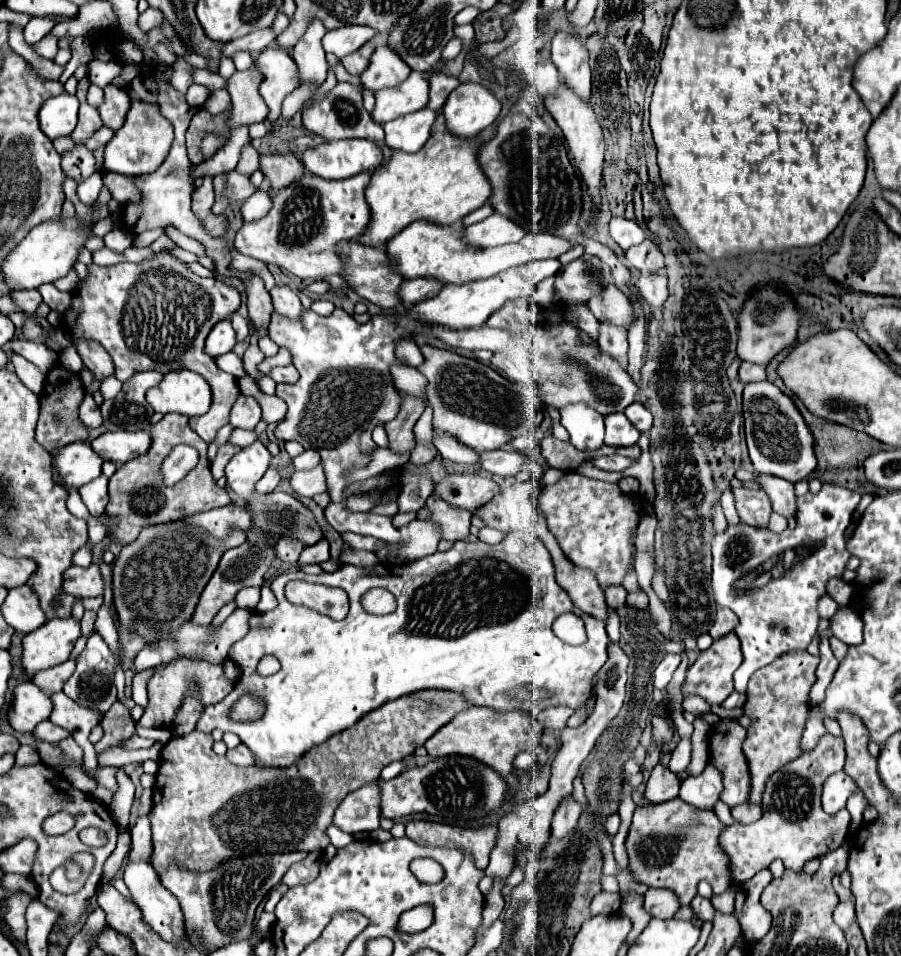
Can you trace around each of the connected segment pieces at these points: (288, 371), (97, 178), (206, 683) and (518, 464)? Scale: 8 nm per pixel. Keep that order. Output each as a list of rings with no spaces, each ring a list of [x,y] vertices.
[[[294,365],[290,367],[274,367],[270,371],[270,377],[276,381],[276,383],[296,383],[300,379],[300,373],[296,371]]]
[[[94,173],[86,181],[78,183],[78,197],[80,197],[82,203],[90,205],[90,203],[94,203],[98,199],[100,189],[102,189],[102,175],[100,173]]]
[[[176,659],[166,669],[158,671],[150,677],[150,681],[148,681],[148,707],[146,707],[144,715],[140,717],[140,721],[136,725],[138,727],[164,727],[164,729],[170,729],[172,715],[174,715],[174,711],[178,711],[178,707],[184,699],[184,691],[188,689],[190,681],[194,681],[200,687],[204,705],[212,705],[212,703],[222,701],[234,687],[234,683],[226,679],[222,665],[214,665],[214,663],[206,663],[206,661],[192,661],[192,659]]]
[[[496,449],[496,451],[484,451],[480,455],[482,469],[490,471],[492,475],[500,477],[514,477],[526,463],[524,455],[510,449]]]

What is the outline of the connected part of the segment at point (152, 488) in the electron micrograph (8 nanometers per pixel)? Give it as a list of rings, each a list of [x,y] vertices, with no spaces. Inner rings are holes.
[[[168,413],[168,415],[164,415],[162,421],[152,425],[150,449],[144,455],[120,465],[116,469],[116,473],[110,477],[110,485],[108,485],[110,501],[108,501],[104,513],[106,513],[106,517],[114,519],[116,529],[108,537],[120,545],[126,545],[126,543],[132,543],[138,537],[140,529],[146,525],[168,523],[168,521],[176,521],[176,519],[182,519],[182,517],[188,517],[194,513],[202,513],[202,511],[208,511],[214,507],[228,505],[230,497],[228,497],[226,489],[216,485],[216,481],[208,469],[206,447],[208,447],[208,443],[190,429],[186,415]],[[180,443],[196,447],[200,459],[198,459],[198,465],[188,475],[184,475],[184,479],[180,479],[172,487],[166,487],[162,483],[160,467],[162,467],[162,461],[166,459],[166,455]]]

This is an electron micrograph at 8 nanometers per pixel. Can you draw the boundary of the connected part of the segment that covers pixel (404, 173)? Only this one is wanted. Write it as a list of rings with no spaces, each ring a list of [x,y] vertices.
[[[439,111],[436,117],[438,119],[432,127],[432,135],[418,153],[394,151],[394,163],[386,163],[372,173],[372,181],[366,187],[366,201],[372,217],[368,229],[364,229],[360,235],[362,245],[378,247],[412,221],[454,225],[488,201],[490,183],[476,159],[478,143],[452,139],[452,135],[444,131],[442,112]]]

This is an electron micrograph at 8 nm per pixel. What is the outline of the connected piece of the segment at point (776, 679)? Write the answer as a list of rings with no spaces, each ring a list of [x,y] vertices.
[[[790,651],[782,655],[768,667],[756,671],[748,683],[744,713],[752,719],[748,727],[748,737],[744,741],[744,753],[748,759],[748,767],[752,773],[752,793],[750,803],[760,803],[764,785],[782,765],[796,759],[800,751],[800,737],[804,731],[804,723],[808,717],[808,693],[816,681],[816,667],[818,657],[810,655],[808,651]]]

